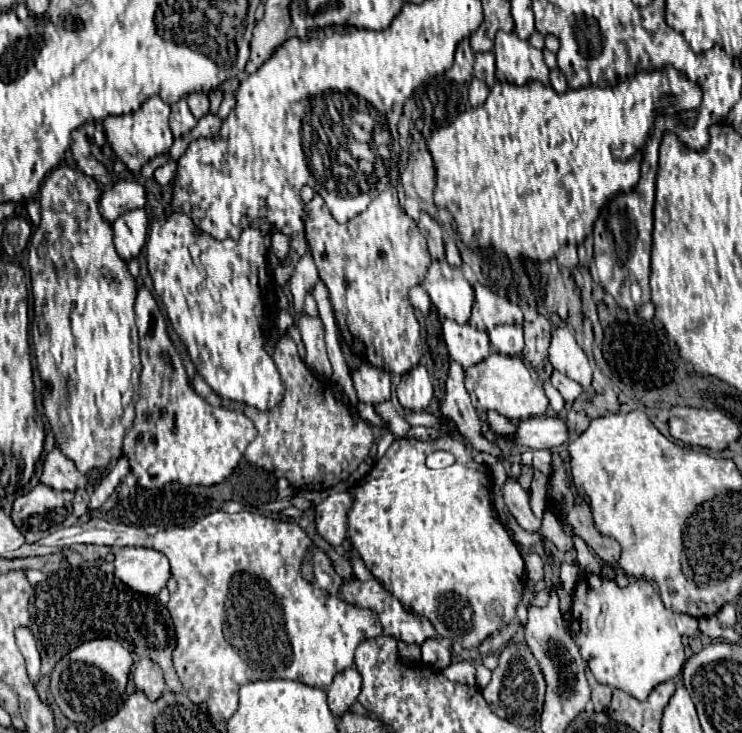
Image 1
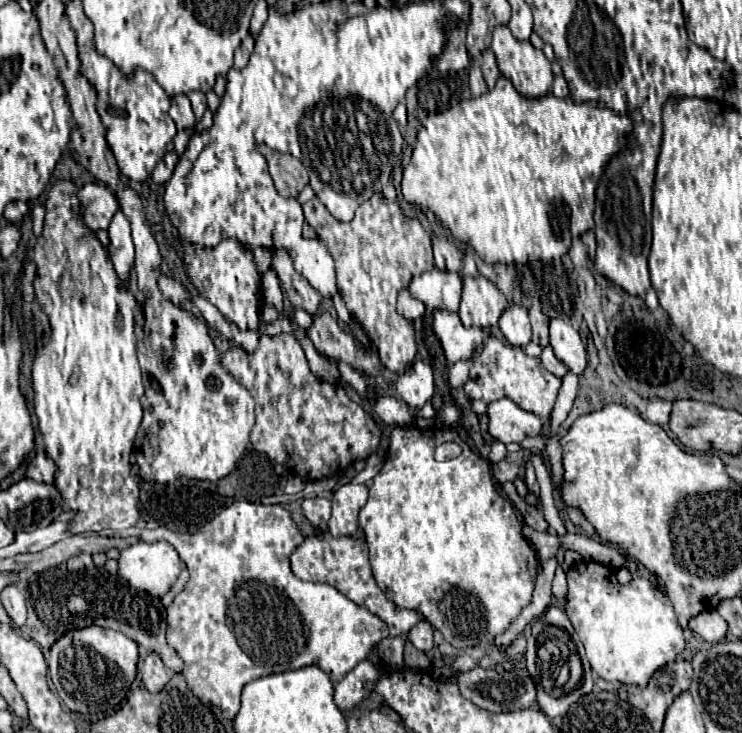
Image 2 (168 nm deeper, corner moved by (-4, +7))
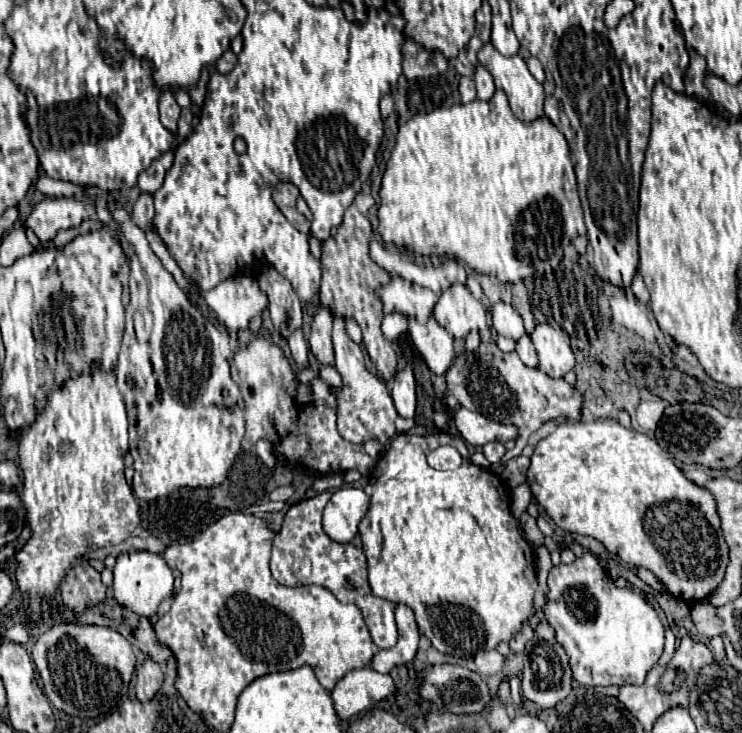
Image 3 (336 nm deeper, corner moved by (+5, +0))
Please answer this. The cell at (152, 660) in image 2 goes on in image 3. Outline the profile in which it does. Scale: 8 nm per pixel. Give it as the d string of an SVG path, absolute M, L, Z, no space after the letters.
M150 657L142 661L142 665L136 671L136 697L140 701L148 701L156 695L156 691L162 687L164 673L158 663L154 663Z

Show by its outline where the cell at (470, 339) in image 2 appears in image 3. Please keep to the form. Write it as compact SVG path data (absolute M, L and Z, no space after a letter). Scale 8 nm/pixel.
M430 317L426 323L418 323L416 319L410 319L408 323L408 333L430 371L434 375L444 375L456 359L454 337L444 327L440 327L434 317Z

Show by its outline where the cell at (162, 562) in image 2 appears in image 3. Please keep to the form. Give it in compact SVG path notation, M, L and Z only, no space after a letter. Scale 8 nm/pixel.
M134 551L134 553L118 555L116 567L114 567L114 585L112 585L114 599L120 605L130 607L134 613L144 615L144 617L154 615L160 601L170 597L172 585L174 585L174 575L160 555L150 553L150 551Z

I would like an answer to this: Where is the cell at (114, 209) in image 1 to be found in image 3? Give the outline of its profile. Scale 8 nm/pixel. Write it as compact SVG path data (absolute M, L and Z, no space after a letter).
M44 199L34 205L34 211L26 219L24 227L34 229L36 237L44 241L52 241L58 231L78 227L82 221L96 219L105 225L119 230L120 225L113 219L109 210L97 206L90 199Z

